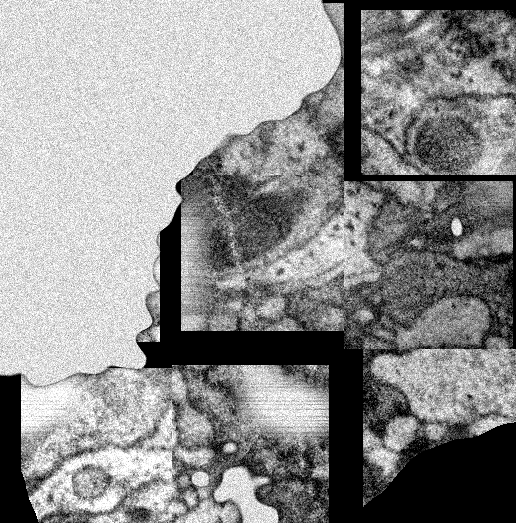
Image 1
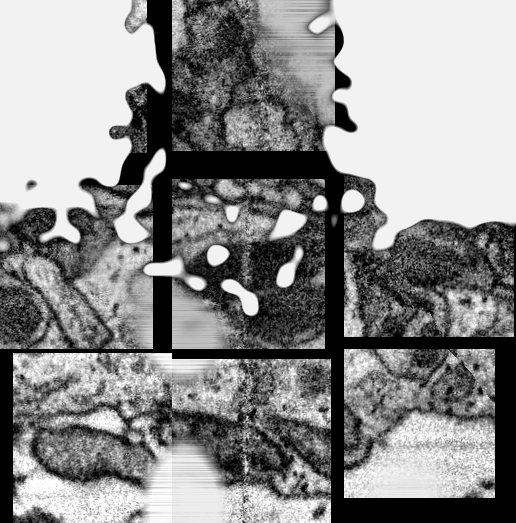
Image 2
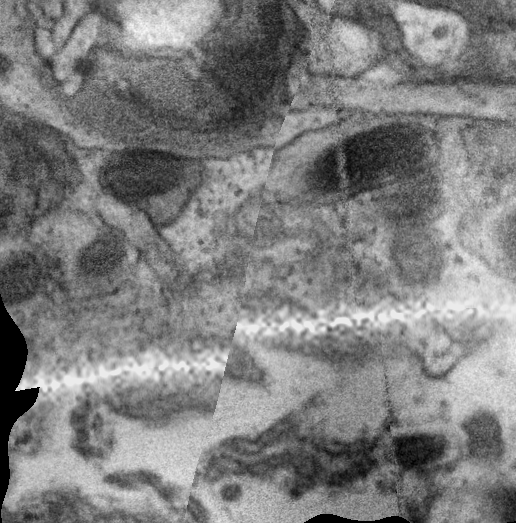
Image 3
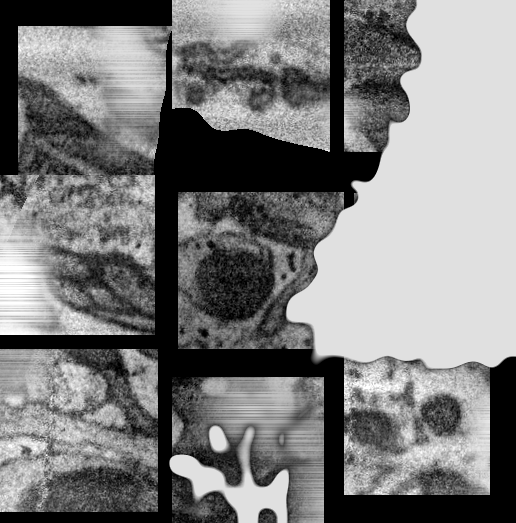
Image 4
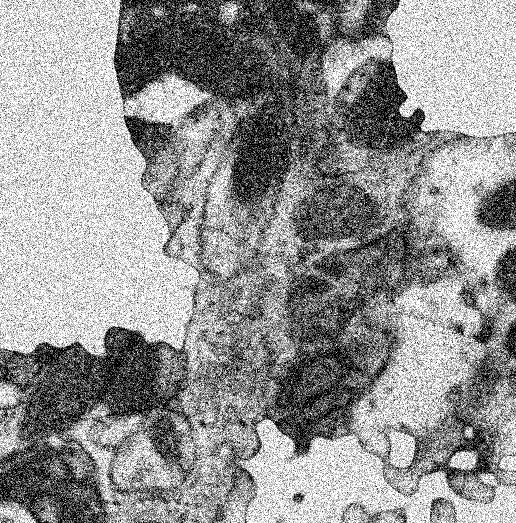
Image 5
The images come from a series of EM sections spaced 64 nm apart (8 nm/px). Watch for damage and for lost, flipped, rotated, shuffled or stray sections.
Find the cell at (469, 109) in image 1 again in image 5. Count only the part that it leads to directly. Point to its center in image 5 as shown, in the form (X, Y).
(160, 456)

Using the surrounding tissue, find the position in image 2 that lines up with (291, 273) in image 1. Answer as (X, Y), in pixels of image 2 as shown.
(202, 216)

